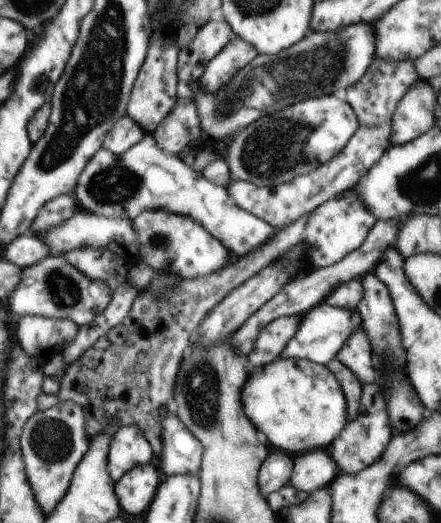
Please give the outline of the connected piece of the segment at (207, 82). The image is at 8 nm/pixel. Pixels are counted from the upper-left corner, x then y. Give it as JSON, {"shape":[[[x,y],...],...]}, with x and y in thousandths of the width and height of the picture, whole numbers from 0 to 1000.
{"shape":[[[540,71],[517,78],[503,96],[465,126],[456,145],[456,166],[488,178],[549,134],[576,109],[585,105],[576,88]]]}

